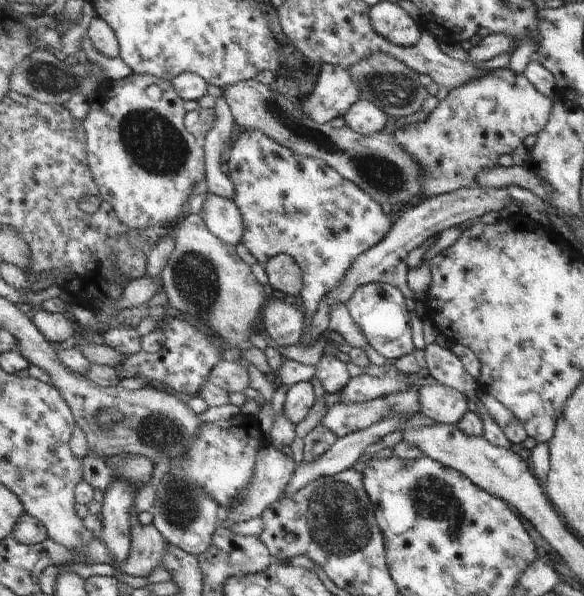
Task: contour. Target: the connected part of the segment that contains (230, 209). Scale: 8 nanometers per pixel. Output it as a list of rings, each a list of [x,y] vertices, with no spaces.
[[[207,193],[205,197],[205,209],[201,217],[211,233],[215,233],[229,245],[241,245],[247,233],[247,223],[241,207],[235,201],[219,197],[215,193]]]

